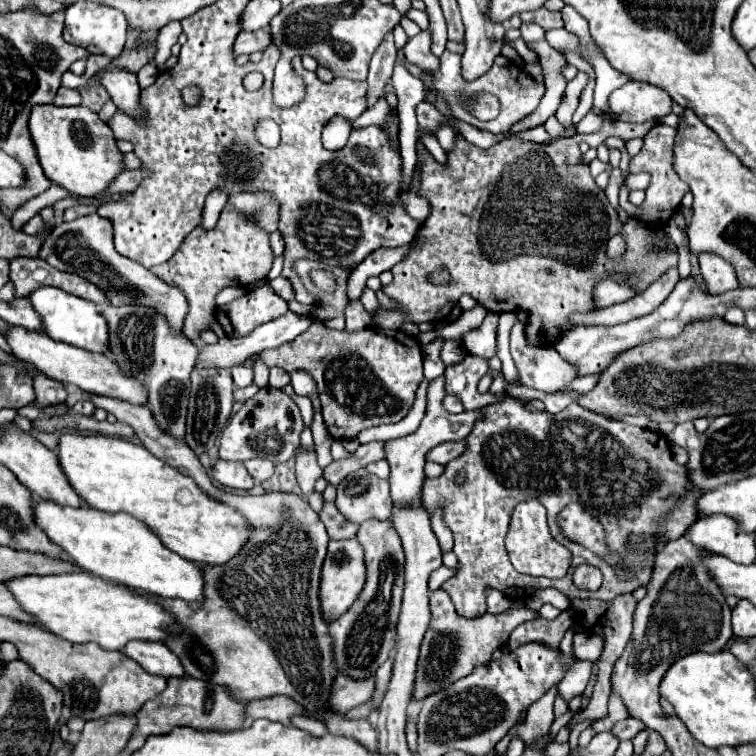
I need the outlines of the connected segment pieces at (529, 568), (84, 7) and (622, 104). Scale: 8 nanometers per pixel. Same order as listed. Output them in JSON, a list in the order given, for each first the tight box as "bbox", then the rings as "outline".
[{"bbox":[506,499,570,579],"outline":[[[524,499],[516,505],[510,521],[510,531],[506,535],[506,551],[514,569],[524,575],[558,579],[564,577],[570,567],[570,551],[552,539],[546,523],[546,509],[538,499]]]},{"bbox":[66,1,128,59],"outline":[[[76,1],[66,9],[66,29],[74,45],[84,47],[90,55],[106,55],[114,59],[124,49],[128,23],[126,23],[126,17],[114,7],[92,3],[92,1]]]},{"bbox":[610,83,672,123],"outline":[[[630,83],[610,95],[610,113],[626,123],[644,123],[670,113],[672,99],[648,83]]]}]

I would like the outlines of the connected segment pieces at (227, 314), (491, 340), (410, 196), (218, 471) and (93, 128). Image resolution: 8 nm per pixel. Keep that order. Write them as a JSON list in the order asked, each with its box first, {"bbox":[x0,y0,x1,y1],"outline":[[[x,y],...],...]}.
[{"bbox":[216,285,288,337],"outline":[[[270,285],[254,291],[246,291],[232,303],[218,307],[216,319],[224,327],[228,337],[242,337],[262,325],[286,313],[288,304],[274,293]]]},{"bbox":[462,311,499,357],"outline":[[[489,311],[482,325],[462,335],[462,345],[470,355],[476,357],[494,357],[496,355],[496,331],[499,314]]]},{"bbox":[404,175,430,221],"outline":[[[412,175],[412,185],[408,187],[408,191],[404,195],[404,201],[406,201],[406,211],[410,213],[410,217],[414,217],[418,221],[424,221],[430,215],[430,203],[424,197],[420,197],[418,189],[420,189],[418,175]]]},{"bbox":[212,461,254,489],"outline":[[[218,461],[212,467],[212,477],[226,487],[236,487],[236,489],[252,489],[254,479],[248,475],[244,463],[234,463],[234,461]]]},{"bbox":[30,105,126,195],"outline":[[[36,105],[30,115],[30,135],[44,175],[74,195],[100,195],[120,173],[126,171],[112,129],[88,107]]]}]

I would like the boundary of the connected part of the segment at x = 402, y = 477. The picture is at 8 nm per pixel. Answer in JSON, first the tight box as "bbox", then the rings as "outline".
{"bbox":[386,375,482,505],"outline":[[[444,375],[436,377],[430,387],[428,387],[428,409],[426,409],[426,415],[422,419],[422,425],[416,433],[408,435],[408,437],[402,437],[402,439],[392,439],[392,441],[386,441],[386,461],[390,463],[390,489],[392,489],[392,499],[394,503],[400,503],[400,505],[414,505],[420,501],[420,493],[422,493],[422,481],[424,481],[424,455],[436,447],[438,443],[444,443],[444,441],[462,441],[470,435],[472,427],[476,425],[476,421],[482,419],[482,411],[476,409],[476,411],[462,411],[462,413],[448,413],[444,407],[442,407],[442,399],[446,397],[446,389],[444,389]]]}

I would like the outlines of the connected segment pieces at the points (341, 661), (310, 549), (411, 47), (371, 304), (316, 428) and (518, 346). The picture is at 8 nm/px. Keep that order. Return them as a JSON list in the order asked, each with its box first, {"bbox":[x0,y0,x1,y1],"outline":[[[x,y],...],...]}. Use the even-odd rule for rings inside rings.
[{"bbox":[330,519,404,679],"outline":[[[368,519],[360,525],[358,541],[366,551],[366,587],[354,605],[330,623],[330,635],[334,637],[336,665],[340,673],[362,679],[376,673],[376,669],[390,657],[396,639],[396,623],[404,591],[404,551],[400,535],[390,521]]]},{"bbox":[90,395,378,751],"outline":[[[90,395],[96,407],[106,409],[112,413],[118,421],[128,423],[136,437],[142,441],[142,445],[154,453],[158,459],[164,463],[172,465],[180,473],[192,477],[202,491],[206,491],[210,497],[224,501],[226,505],[236,507],[250,523],[252,523],[252,535],[244,549],[228,561],[222,567],[206,567],[204,577],[206,577],[206,601],[202,603],[184,603],[178,599],[160,599],[156,597],[166,611],[170,611],[184,627],[184,635],[172,635],[172,639],[166,641],[168,649],[178,655],[182,661],[186,675],[202,681],[210,681],[214,685],[224,685],[228,693],[232,693],[234,699],[238,701],[252,701],[252,699],[266,699],[274,695],[286,695],[292,697],[298,705],[306,709],[308,717],[320,719],[326,723],[328,731],[334,735],[344,735],[344,737],[354,737],[358,743],[364,743],[370,751],[378,749],[378,731],[370,725],[368,719],[348,719],[342,713],[334,713],[328,703],[330,703],[330,691],[332,691],[332,679],[336,679],[338,671],[332,667],[332,637],[328,635],[328,623],[324,619],[324,613],[320,613],[320,573],[322,573],[322,563],[326,557],[326,547],[328,547],[328,535],[324,529],[324,523],[320,521],[318,513],[312,511],[308,501],[300,499],[294,493],[264,493],[256,497],[238,497],[232,493],[224,493],[216,489],[206,475],[202,463],[198,461],[196,453],[186,445],[184,439],[176,439],[168,435],[168,431],[162,431],[154,415],[148,407],[124,403],[120,399],[110,399],[110,397],[98,397]]]},{"bbox":[404,31,438,71],"outline":[[[420,31],[416,37],[412,37],[404,45],[404,55],[410,63],[416,63],[422,71],[436,71],[438,69],[438,57],[430,51],[430,31]]]},{"bbox":[362,289,378,313],"outline":[[[364,289],[364,295],[362,295],[362,303],[364,307],[368,309],[368,313],[376,313],[378,311],[378,299],[376,299],[376,293],[372,289]]]},{"bbox":[312,411,332,469],"outline":[[[314,411],[314,419],[312,419],[312,435],[314,435],[314,449],[318,453],[318,465],[324,469],[332,463],[332,455],[330,455],[330,445],[332,445],[332,437],[328,435],[324,421],[322,421],[322,413]]]},{"bbox":[510,321,576,393],"outline":[[[516,321],[510,331],[510,353],[518,369],[518,385],[554,393],[576,377],[576,367],[562,361],[554,347],[532,347],[526,343],[524,323]]]}]

